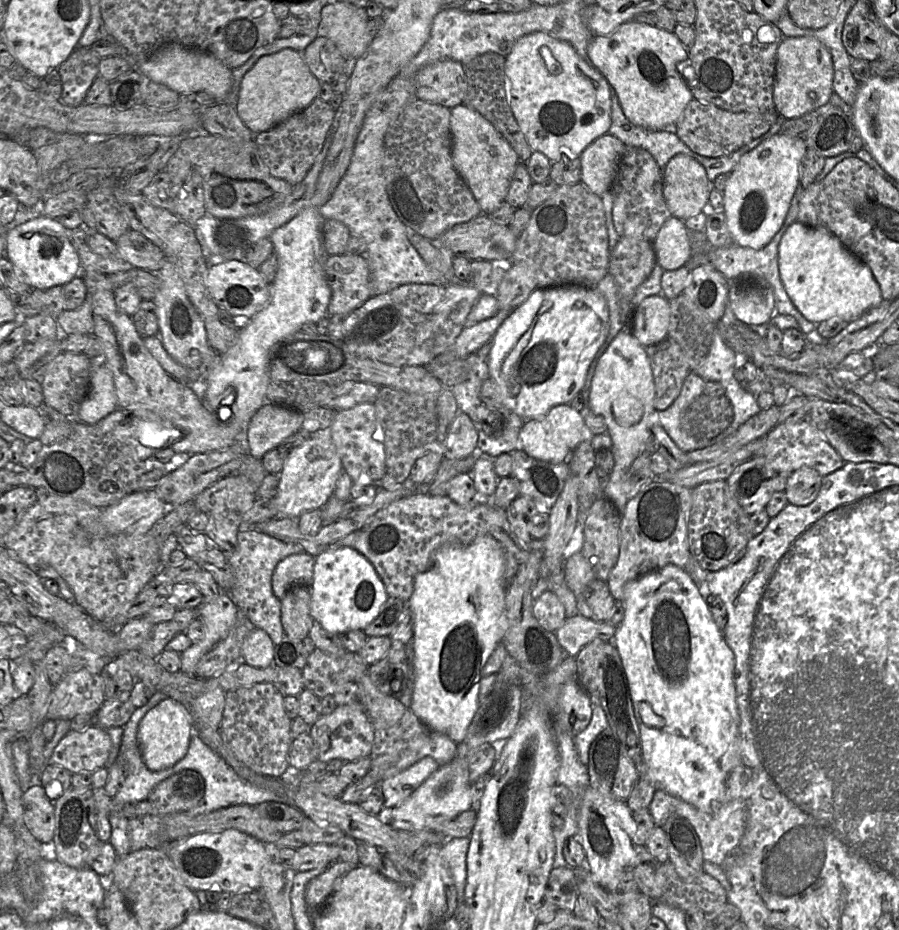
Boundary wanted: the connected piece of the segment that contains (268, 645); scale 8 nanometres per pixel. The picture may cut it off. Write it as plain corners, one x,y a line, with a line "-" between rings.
255,627
243,641
242,661
254,668
267,668
274,663
274,648
275,645
268,634

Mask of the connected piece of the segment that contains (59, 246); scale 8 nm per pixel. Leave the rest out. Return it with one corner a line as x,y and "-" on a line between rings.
42,215
17,225
8,232
4,255
32,289
64,286
82,271
79,255
71,239
71,230
59,224
56,219

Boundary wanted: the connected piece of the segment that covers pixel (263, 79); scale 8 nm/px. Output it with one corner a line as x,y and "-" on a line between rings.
283,49
260,58
245,74
234,108
255,135
272,129
308,107
318,96
321,82
309,70
301,52

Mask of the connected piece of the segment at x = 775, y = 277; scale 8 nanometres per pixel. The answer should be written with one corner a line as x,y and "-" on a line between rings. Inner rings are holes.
800,185
793,195
789,209
785,216
784,222
779,231
774,235
768,244
760,249
731,245
728,247
714,248
711,252
711,264
722,273
730,282
739,279
742,276
751,277
755,280
764,282
765,287
769,288
775,298
775,313
786,314
794,317
798,323
798,328
806,335
814,328
815,323
807,320
800,311
795,307
789,298
784,285
781,281
778,265
779,243
787,228
797,220
799,201
803,195
804,188

